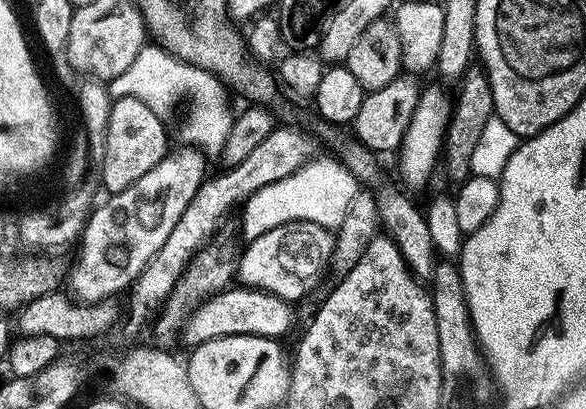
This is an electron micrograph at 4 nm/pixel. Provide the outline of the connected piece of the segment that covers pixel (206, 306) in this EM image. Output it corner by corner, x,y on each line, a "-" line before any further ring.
230,286
224,292
209,296
189,315
179,333
180,343
196,346
215,338
228,336
267,336
282,338
295,323
295,312
290,301
258,288

